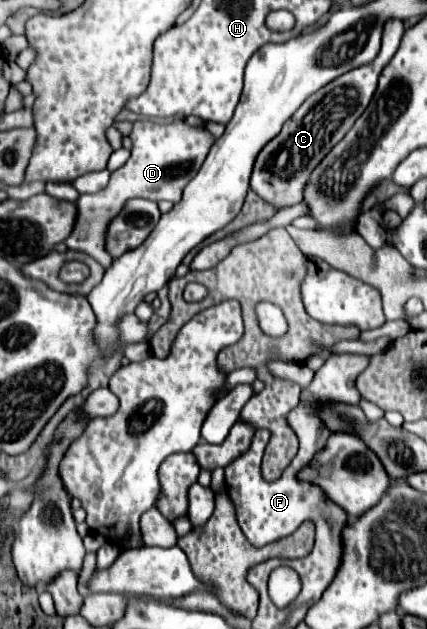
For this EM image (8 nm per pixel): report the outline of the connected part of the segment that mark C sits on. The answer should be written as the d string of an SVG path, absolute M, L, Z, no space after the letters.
M394 18L386 20L382 30L382 48L380 54L374 58L374 62L354 68L344 76L338 76L318 92L314 92L296 110L296 114L284 124L282 132L262 148L254 164L250 186L258 196L262 196L264 202L280 210L298 204L302 200L302 188L306 186L306 180L310 178L314 164L322 162L322 156L326 156L326 152L330 152L330 148L334 148L338 140L342 140L342 136L352 128L358 116L366 110L378 86L378 76L382 68L388 64L388 60L396 54L402 34L404 34L402 20L394 20Z

